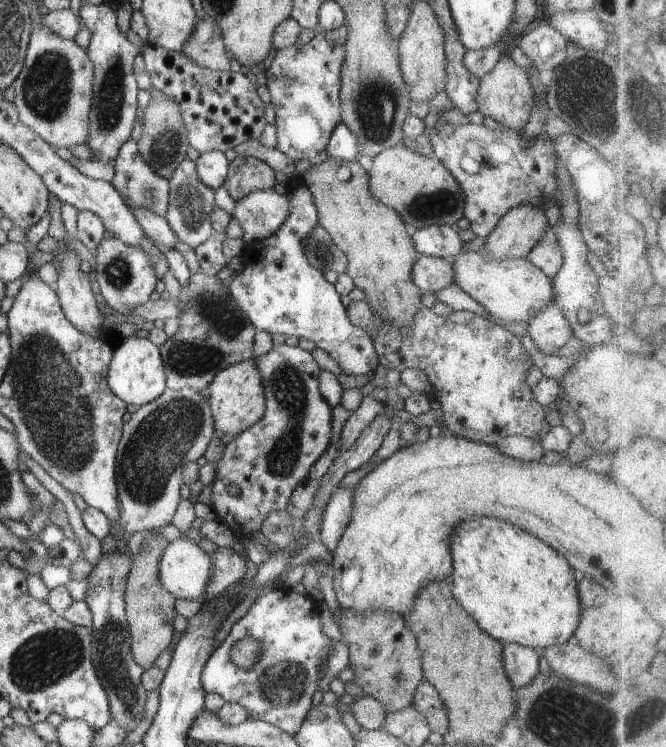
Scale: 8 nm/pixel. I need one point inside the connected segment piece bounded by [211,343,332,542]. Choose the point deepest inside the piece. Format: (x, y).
(267, 461)

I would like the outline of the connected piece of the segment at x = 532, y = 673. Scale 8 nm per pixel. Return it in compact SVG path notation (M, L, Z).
M518 643L503 644L503 663L506 674L513 684L519 689L528 686L539 673L539 650L523 647Z

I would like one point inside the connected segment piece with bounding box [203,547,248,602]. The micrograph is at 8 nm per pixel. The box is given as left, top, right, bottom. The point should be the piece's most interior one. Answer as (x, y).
(229, 567)

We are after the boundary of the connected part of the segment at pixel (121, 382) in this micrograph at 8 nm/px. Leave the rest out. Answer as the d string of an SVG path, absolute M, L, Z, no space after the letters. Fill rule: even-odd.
M137 335L126 339L114 339L114 352L108 371L108 386L110 390L127 405L142 406L158 398L166 389L164 363L156 346L148 339L141 339Z

